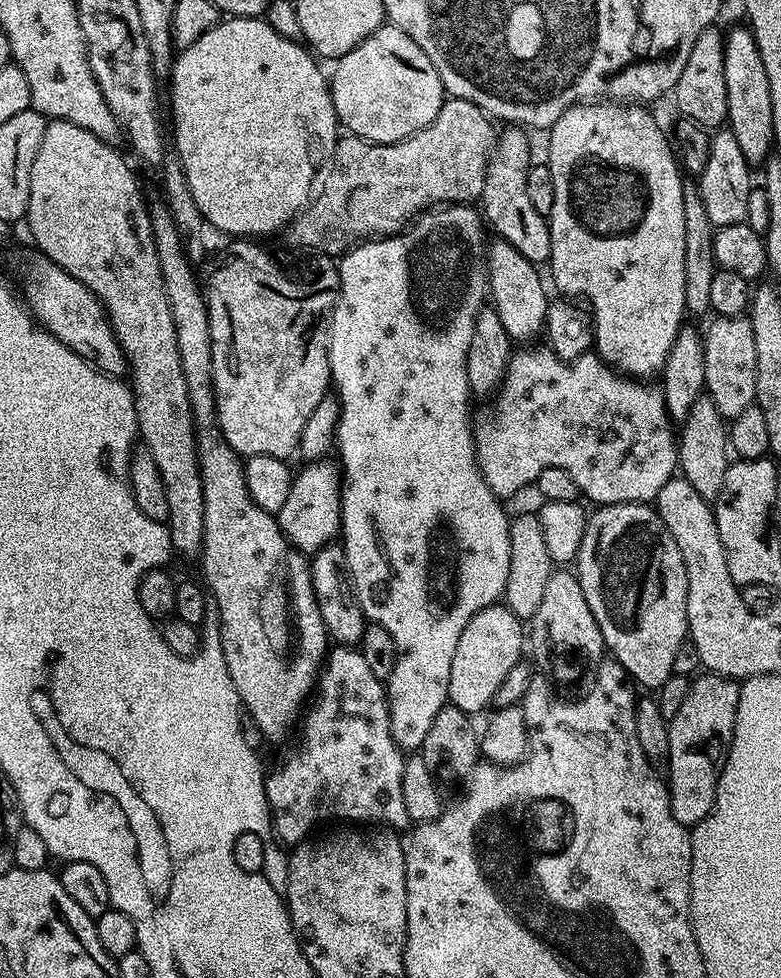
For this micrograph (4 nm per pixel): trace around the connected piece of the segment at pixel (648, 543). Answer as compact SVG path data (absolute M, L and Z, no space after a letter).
M651 503L606 504L597 507L595 511L593 516L591 513L584 521L584 533L574 561L576 577L582 586L582 594L586 594L590 614L594 614L594 618L598 622L598 630L602 630L604 646L610 653L611 659L617 660L641 689L644 687L644 690L658 690L666 683L669 676L673 675L671 663L674 661L674 654L688 636L688 615L686 614L686 590L688 587L686 586L686 566L682 562L682 553L678 551L674 538L670 538L670 530L666 530L662 518L656 513L655 507Z

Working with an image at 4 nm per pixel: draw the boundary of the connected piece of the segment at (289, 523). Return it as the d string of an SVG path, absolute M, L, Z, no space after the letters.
M308 462L301 472L295 473L290 490L290 498L286 498L286 506L278 514L280 529L288 541L305 554L315 554L331 545L332 540L341 535L340 493L342 491L342 472L335 463Z

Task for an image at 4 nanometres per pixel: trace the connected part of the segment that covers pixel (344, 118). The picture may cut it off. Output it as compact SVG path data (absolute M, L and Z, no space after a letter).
M391 22L385 23L354 50L335 61L334 68L336 73L330 76L330 91L337 121L343 127L345 124L351 135L373 144L397 144L399 140L421 132L434 122L446 99L444 83L442 78L438 78L438 70L434 70L430 58L426 58L414 38L398 30Z

